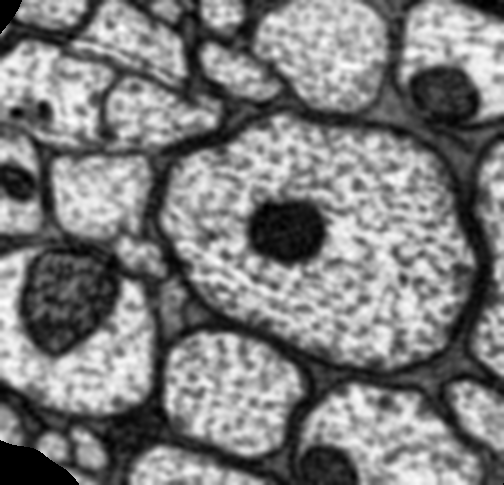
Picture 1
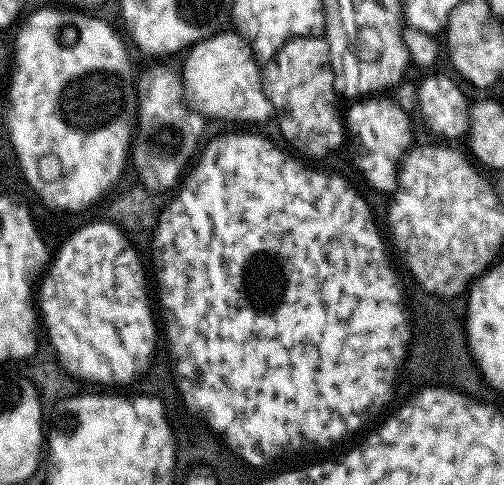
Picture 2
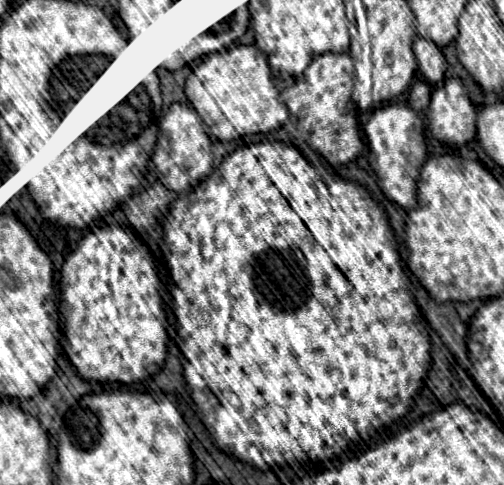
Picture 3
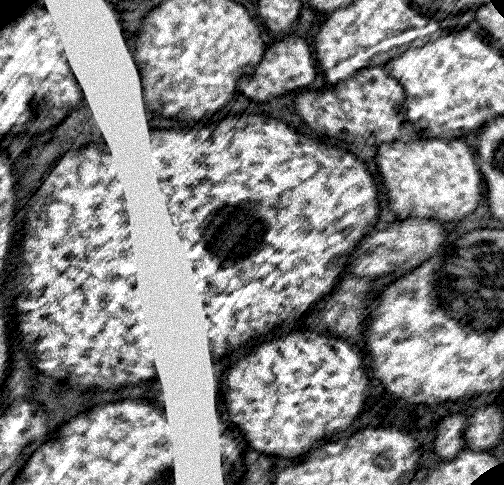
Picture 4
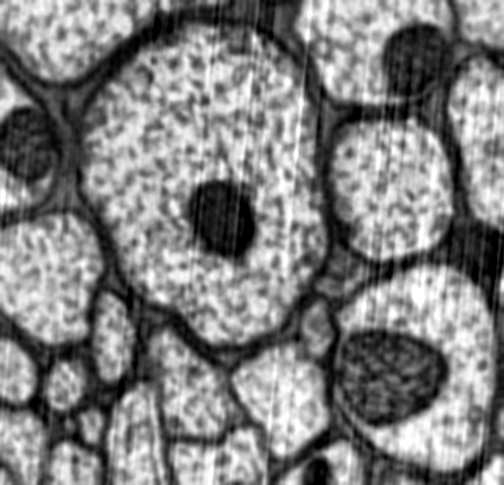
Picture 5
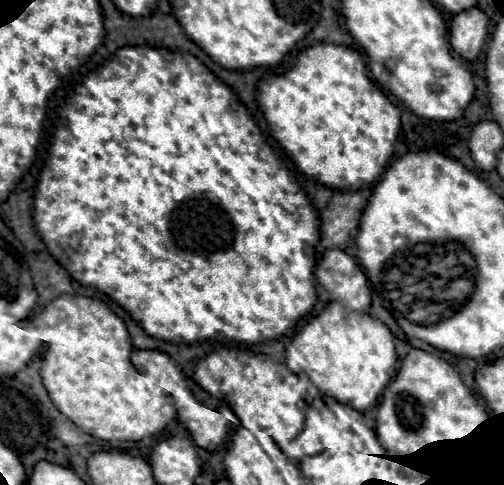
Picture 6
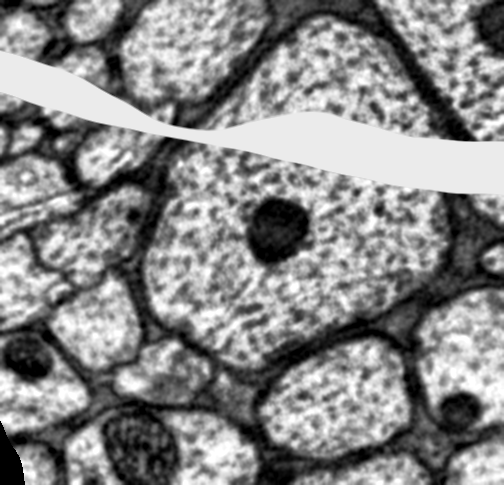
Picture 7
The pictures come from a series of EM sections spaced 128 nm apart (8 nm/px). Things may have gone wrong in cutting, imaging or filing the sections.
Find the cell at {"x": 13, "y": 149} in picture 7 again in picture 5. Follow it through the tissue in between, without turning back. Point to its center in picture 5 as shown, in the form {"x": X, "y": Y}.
{"x": 91, "y": 422}

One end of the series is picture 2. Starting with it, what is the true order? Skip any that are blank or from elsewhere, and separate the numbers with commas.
2, 7, 3, 4, 6, 1, 5

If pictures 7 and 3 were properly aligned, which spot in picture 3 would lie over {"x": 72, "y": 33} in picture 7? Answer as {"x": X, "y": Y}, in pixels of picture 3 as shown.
{"x": 488, "y": 114}

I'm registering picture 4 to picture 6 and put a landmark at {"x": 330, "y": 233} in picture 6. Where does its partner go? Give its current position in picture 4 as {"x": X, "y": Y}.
{"x": 342, "y": 285}

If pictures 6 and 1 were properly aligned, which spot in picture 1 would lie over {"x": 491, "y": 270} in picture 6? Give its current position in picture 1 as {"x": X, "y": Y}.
{"x": 16, "y": 342}

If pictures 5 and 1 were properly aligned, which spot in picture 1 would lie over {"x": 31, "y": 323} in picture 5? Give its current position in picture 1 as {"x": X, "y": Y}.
{"x": 293, "y": 11}

